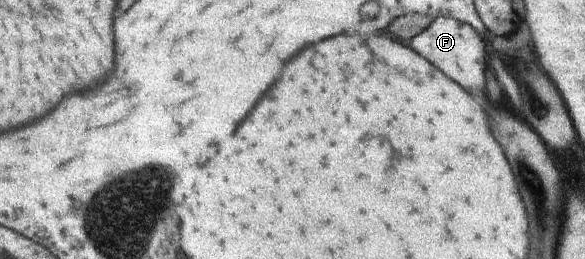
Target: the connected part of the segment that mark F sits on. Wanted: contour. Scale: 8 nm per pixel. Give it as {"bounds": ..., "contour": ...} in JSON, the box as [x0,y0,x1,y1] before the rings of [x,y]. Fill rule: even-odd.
{"bounds":[411,17,487,94],"contour":[[[437,17],[431,20],[429,26],[413,36],[411,46],[421,54],[424,59],[428,59],[434,67],[437,67],[449,80],[458,84],[461,88],[469,90],[471,94],[477,88],[485,94],[485,77],[483,59],[487,41],[473,30],[467,23],[459,22],[457,19],[447,17]]]}

